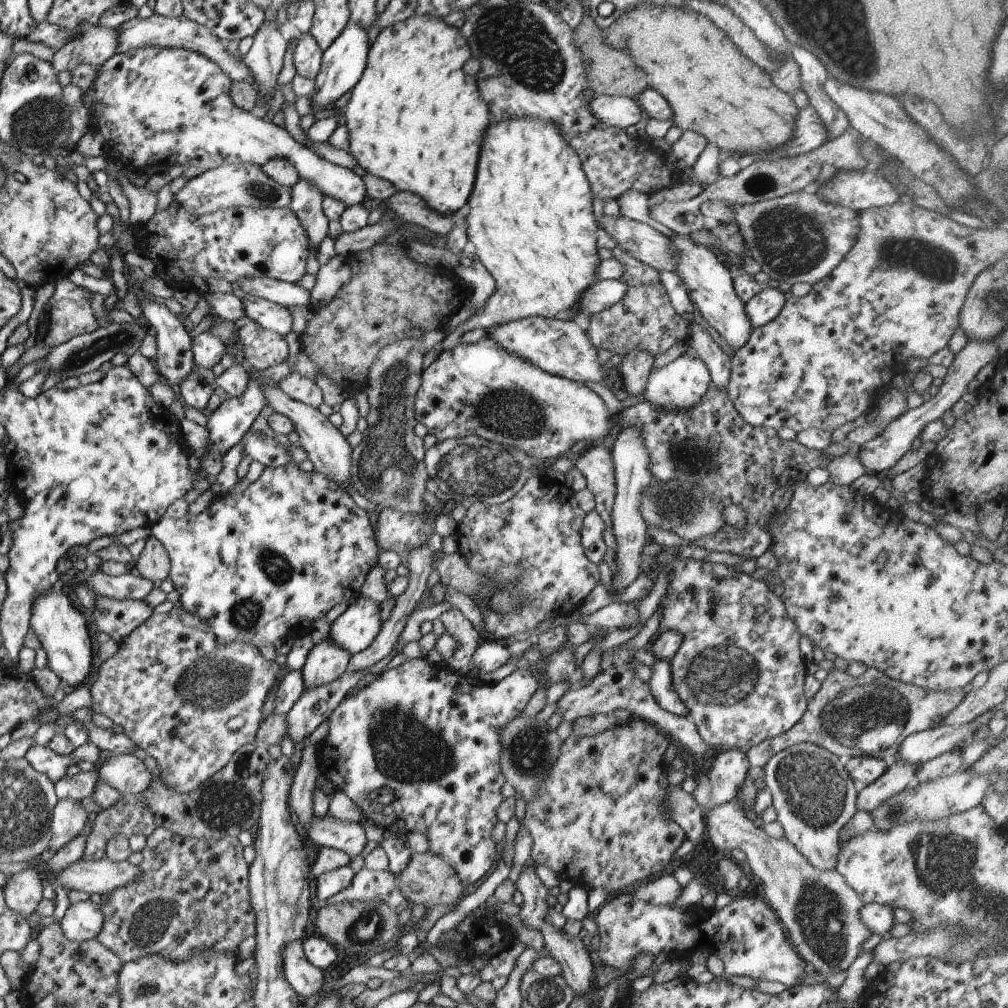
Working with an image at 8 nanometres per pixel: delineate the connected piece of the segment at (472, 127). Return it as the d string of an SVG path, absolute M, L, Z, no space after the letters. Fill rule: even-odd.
M412 15L406 20L394 23L383 28L377 34L373 44L368 49L365 71L359 81L351 90L351 98L347 106L341 109L345 117L345 127L348 131L348 152L355 158L358 165L368 174L387 180L399 191L408 191L417 194L427 206L437 213L455 213L468 202L474 183L476 182L476 169L478 168L480 147L484 133L493 122L494 109L489 107L481 98L474 76L467 76L463 72L463 64L471 58L470 49L457 28L447 26L442 19L429 15Z

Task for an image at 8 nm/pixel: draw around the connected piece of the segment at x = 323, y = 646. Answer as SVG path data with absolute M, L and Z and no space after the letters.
M329 635L321 642L313 644L300 669L305 689L335 681L347 670L351 656L351 653L330 640Z

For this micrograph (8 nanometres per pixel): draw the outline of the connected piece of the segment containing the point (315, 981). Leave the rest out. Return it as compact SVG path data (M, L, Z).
M302 940L287 944L282 953L282 960L285 981L301 1002L311 998L314 994L320 994L325 974L314 968L304 958Z

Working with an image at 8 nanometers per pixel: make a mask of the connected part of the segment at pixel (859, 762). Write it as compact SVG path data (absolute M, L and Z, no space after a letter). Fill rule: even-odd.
M860 755L849 758L844 768L852 786L855 786L856 793L859 793L865 786L884 774L887 767L878 757Z

